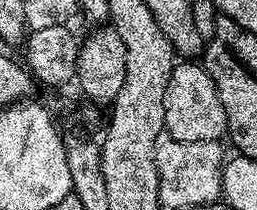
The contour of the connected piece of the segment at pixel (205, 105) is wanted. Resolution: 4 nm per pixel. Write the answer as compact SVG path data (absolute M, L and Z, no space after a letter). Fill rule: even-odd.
M175 63L168 78L168 90L164 94L164 122L164 131L180 142L221 141L227 135L226 115L220 94L201 63Z

